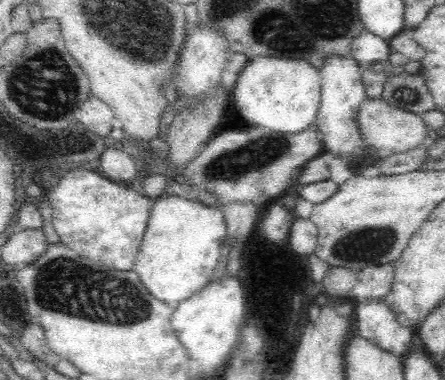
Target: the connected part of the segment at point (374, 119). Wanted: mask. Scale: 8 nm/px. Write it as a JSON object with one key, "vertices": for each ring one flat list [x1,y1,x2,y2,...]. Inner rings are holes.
{"vertices":[[367,97,363,101,358,110,357,125,362,139,375,153,405,153,405,151,415,149,417,145,428,140,427,125,425,125,421,115,391,106,381,99,369,99]]}

